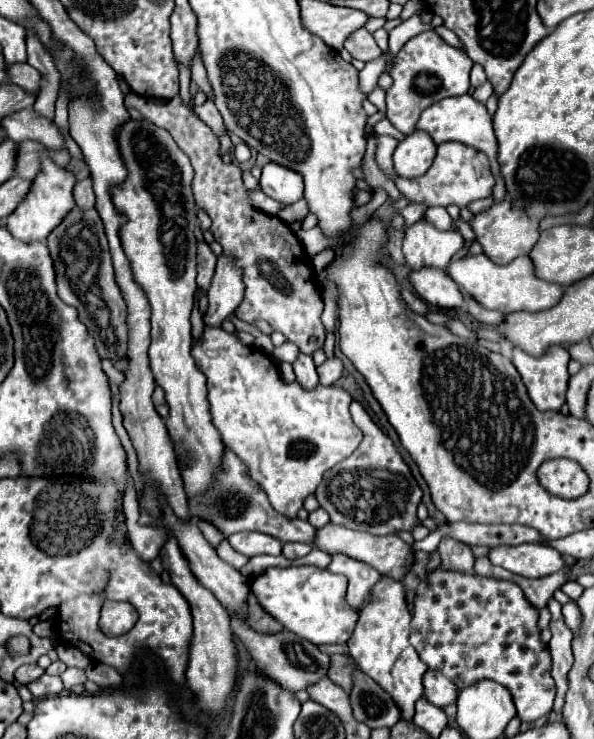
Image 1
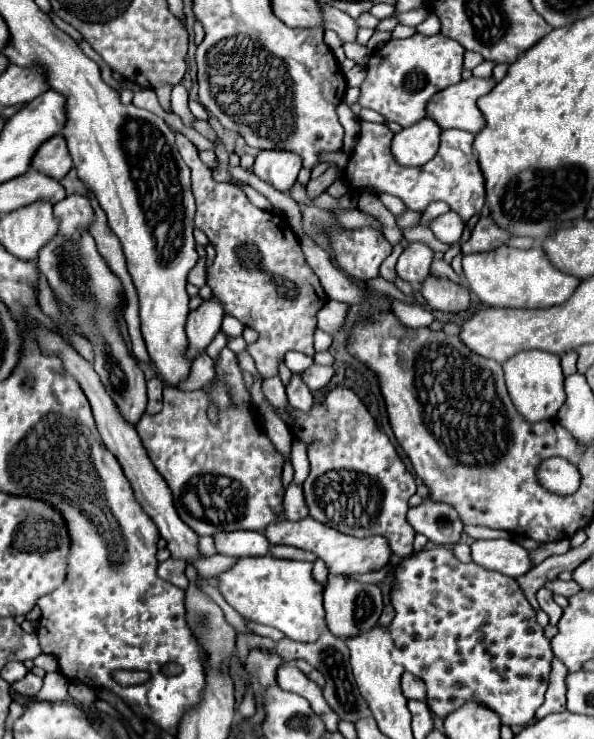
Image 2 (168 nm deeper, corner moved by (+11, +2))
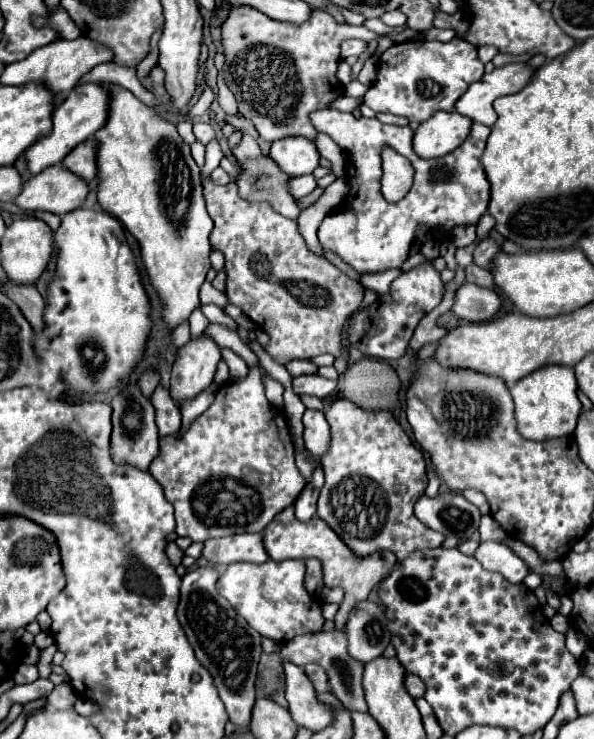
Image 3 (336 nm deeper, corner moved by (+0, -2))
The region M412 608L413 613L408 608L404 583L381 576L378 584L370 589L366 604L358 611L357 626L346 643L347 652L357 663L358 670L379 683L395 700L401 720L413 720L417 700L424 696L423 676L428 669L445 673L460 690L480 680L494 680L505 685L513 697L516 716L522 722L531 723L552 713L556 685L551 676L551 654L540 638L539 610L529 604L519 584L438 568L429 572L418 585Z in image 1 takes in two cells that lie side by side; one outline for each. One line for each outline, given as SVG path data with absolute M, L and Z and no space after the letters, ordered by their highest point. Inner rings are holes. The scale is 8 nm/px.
M438 568L433 572L429 572L428 577L424 578L423 582L418 585L412 608L413 613L409 642L411 642L411 649L417 650L419 661L424 661L428 669L439 670L439 672L445 673L445 676L449 677L452 683L455 683L456 688L460 690L480 680L494 680L505 685L505 687L509 688L513 697L515 708L517 709L516 716L522 722L531 723L537 721L540 717L552 713L556 696L556 685L553 676L551 676L551 654L548 646L540 638L540 628L537 621L539 619L539 610L529 604L519 584L512 583L511 581L498 581L498 579L483 577L481 575L459 574L451 570Z
M381 576L358 612L357 626L346 643L348 654L357 663L358 670L387 690L400 710L401 720L413 720L417 700L424 696L423 676L428 666L419 661L417 650L411 649L412 613L408 608L404 583Z

